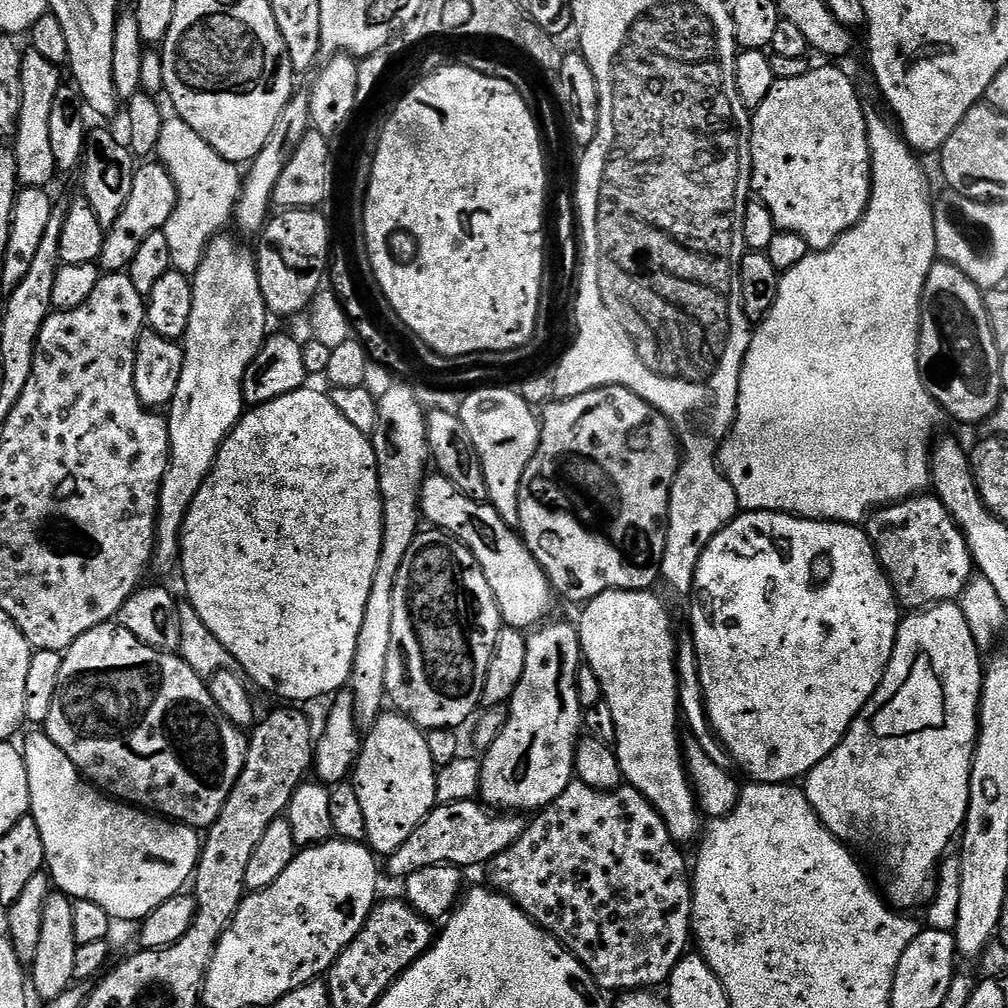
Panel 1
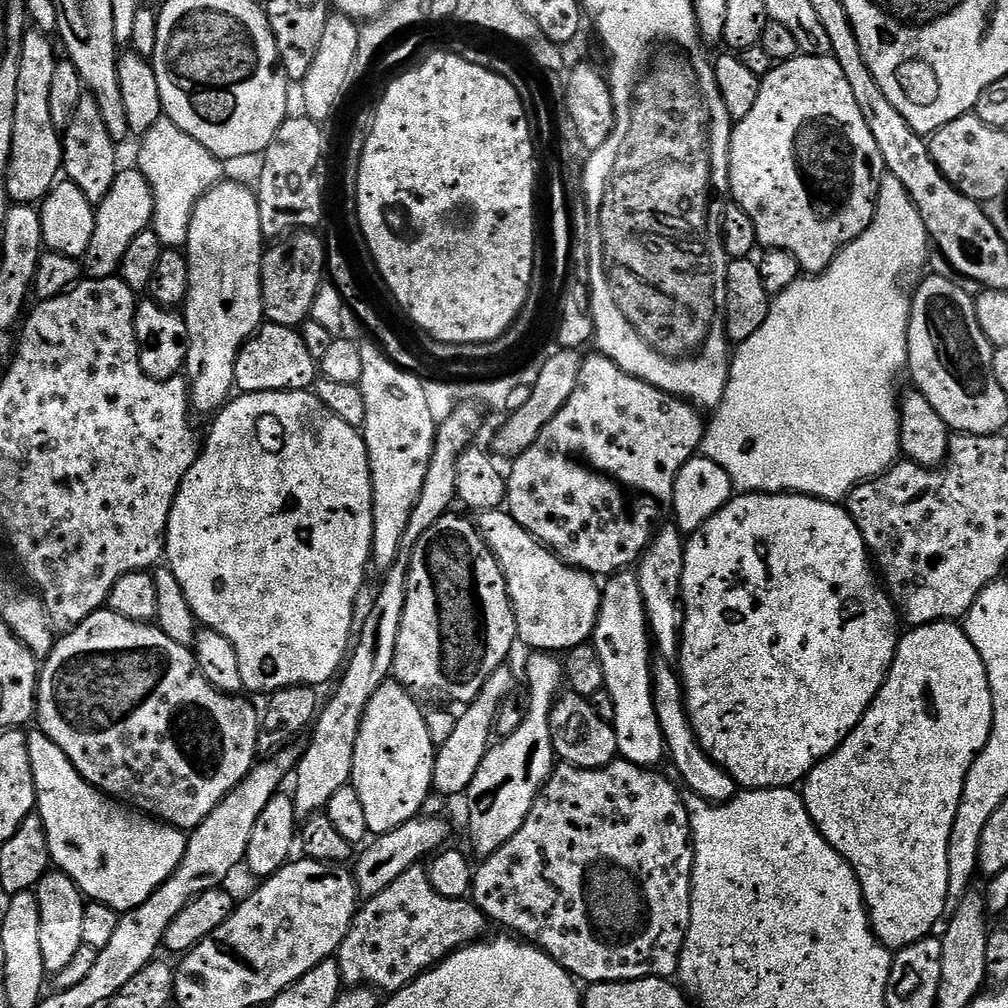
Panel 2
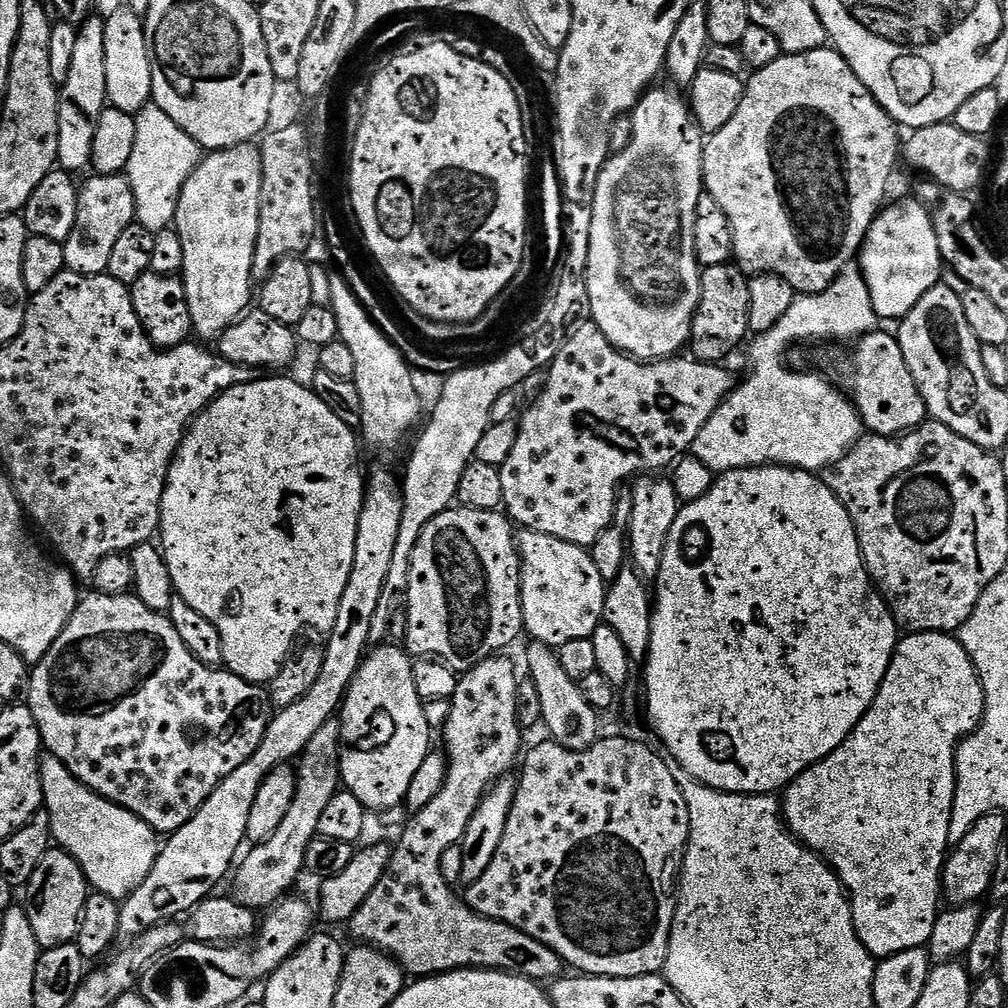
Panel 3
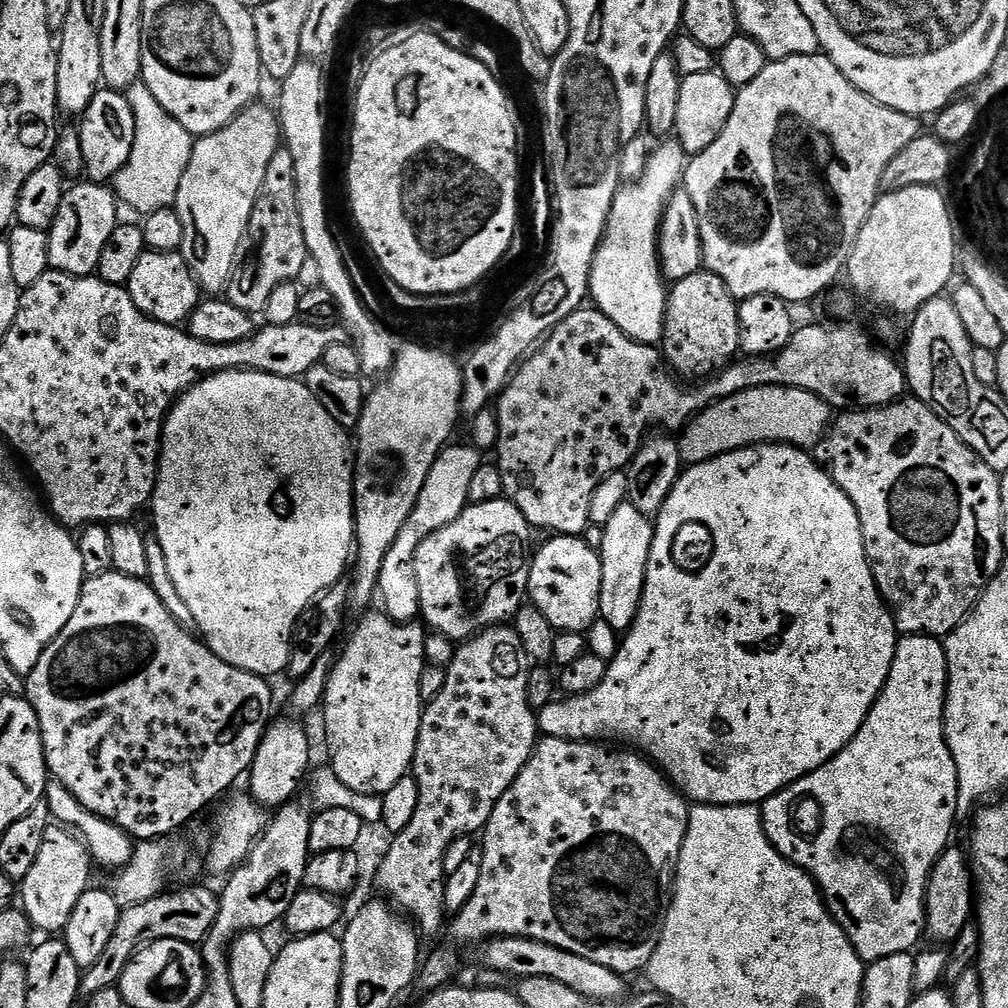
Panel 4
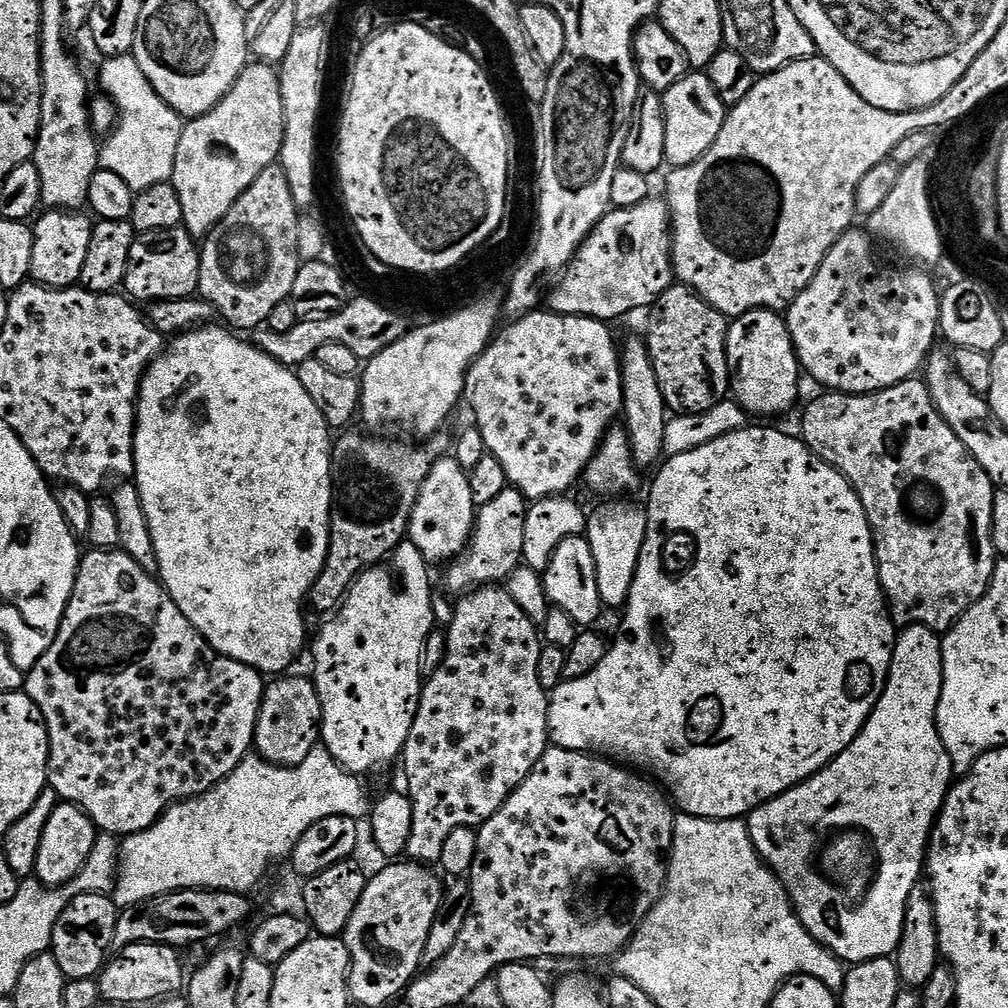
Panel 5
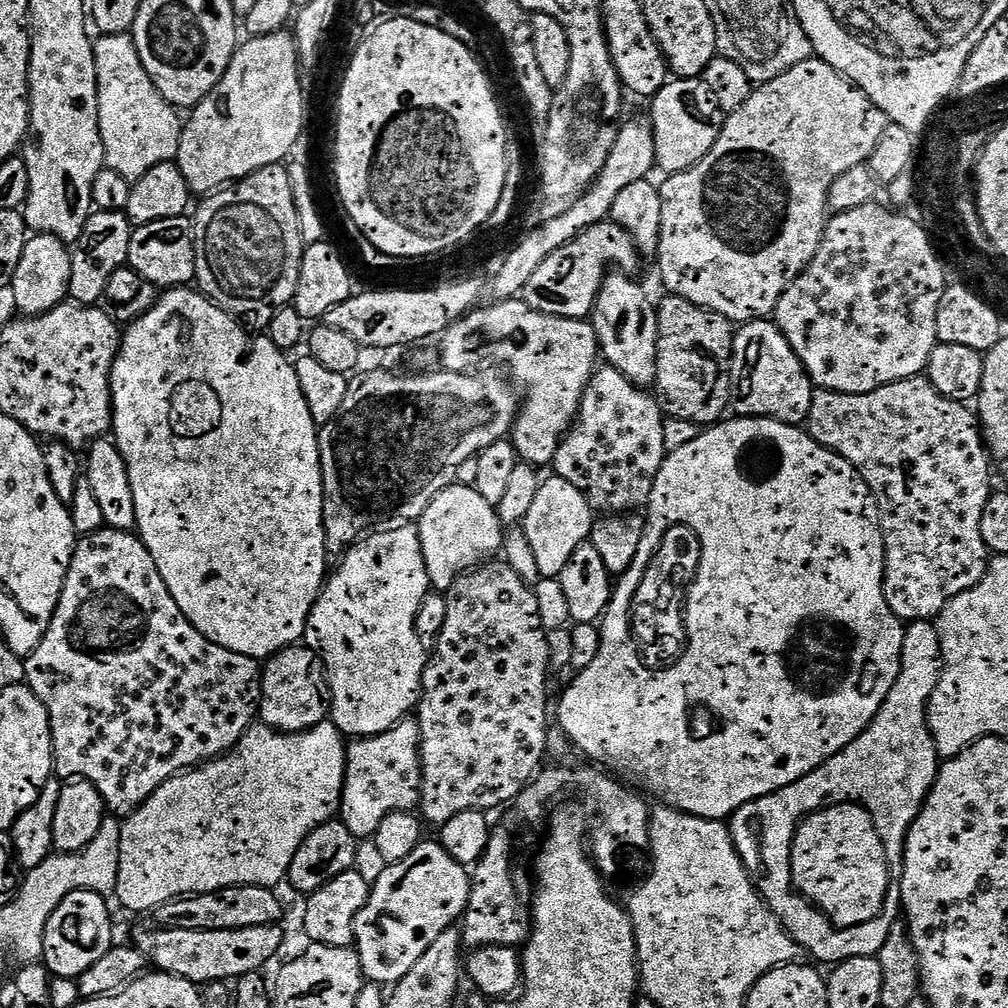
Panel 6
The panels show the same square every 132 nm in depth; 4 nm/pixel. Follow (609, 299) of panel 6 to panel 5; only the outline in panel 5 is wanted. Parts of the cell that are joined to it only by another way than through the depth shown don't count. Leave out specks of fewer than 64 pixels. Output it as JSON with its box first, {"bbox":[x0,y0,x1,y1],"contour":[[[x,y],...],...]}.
{"bbox":[620,336,670,466],"contour":[[[632,336],[625,344],[623,341],[620,369],[624,374],[622,420],[631,438],[632,453],[637,464],[647,466],[654,463],[655,465],[664,456],[664,439],[670,419],[670,409],[664,400],[662,386],[658,386],[658,374],[654,374],[652,360],[648,357],[648,345],[641,337],[639,340],[638,337]]]}

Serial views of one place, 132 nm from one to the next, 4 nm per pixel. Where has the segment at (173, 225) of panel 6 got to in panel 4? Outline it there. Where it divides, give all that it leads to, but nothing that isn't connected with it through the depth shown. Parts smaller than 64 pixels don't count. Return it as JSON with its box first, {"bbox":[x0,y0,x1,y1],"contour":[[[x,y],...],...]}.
{"bbox":[126,250,202,325],"contour":[[[146,250],[142,258],[138,258],[138,266],[134,266],[134,274],[130,274],[126,287],[130,298],[134,298],[134,306],[138,306],[142,314],[163,324],[183,325],[202,299],[200,283],[194,278],[183,251],[180,250]]]}

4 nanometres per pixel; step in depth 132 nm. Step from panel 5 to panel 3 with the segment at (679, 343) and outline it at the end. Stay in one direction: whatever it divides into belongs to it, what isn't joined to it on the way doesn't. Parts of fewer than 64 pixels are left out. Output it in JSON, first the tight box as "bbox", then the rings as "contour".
{"bbox":[690,262,750,362],"contour":[[[729,262],[704,268],[702,272],[702,303],[694,321],[694,339],[690,352],[697,360],[724,362],[727,356],[750,336],[750,276],[743,268]]]}

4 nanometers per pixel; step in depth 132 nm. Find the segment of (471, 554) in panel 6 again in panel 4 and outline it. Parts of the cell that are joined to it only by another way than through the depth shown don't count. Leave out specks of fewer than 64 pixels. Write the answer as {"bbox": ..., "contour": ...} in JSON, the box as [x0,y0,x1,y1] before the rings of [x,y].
{"bbox":[376,443,482,624],"contour":[[[467,443],[455,444],[445,447],[434,466],[430,466],[430,474],[426,474],[426,486],[422,486],[422,494],[418,494],[418,502],[406,526],[398,530],[398,538],[386,554],[386,562],[382,562],[382,574],[376,587],[378,600],[384,603],[382,608],[386,615],[400,624],[415,621],[420,616],[418,574],[414,571],[418,546],[422,546],[430,534],[442,530],[442,526],[450,526],[450,522],[454,522],[454,518],[458,518],[458,514],[462,514],[469,505],[470,478],[482,462],[482,453],[479,448]]]}

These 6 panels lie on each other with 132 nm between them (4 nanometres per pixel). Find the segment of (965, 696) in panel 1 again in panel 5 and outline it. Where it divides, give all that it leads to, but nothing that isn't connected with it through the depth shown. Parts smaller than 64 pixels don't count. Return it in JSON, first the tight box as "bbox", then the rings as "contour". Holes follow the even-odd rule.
{"bbox":[746,624,954,958],"contour":[[[921,624],[907,625],[897,635],[896,645],[892,648],[892,665],[888,671],[888,681],[882,690],[882,694],[878,698],[878,702],[874,706],[874,710],[870,714],[870,718],[864,724],[864,729],[860,731],[854,738],[854,742],[850,746],[846,746],[846,750],[842,750],[829,762],[822,770],[815,772],[808,780],[794,785],[790,790],[786,790],[782,794],[778,794],[772,800],[767,800],[765,804],[757,806],[753,812],[747,817],[746,823],[748,833],[754,842],[754,846],[758,850],[760,859],[771,868],[772,873],[782,882],[782,886],[788,891],[792,905],[796,910],[796,916],[806,930],[818,941],[822,946],[826,946],[836,956],[847,958],[847,956],[856,956],[852,958],[882,958],[883,956],[891,957],[896,951],[896,947],[900,945],[902,938],[902,926],[906,922],[906,906],[910,898],[910,890],[914,890],[914,886],[921,883],[922,877],[926,872],[926,861],[928,859],[928,842],[932,839],[932,828],[936,824],[936,819],[940,816],[942,806],[948,797],[948,790],[954,783],[954,773],[952,771],[952,759],[950,754],[946,754],[946,746],[942,746],[942,738],[938,734],[938,726],[936,725],[936,711],[938,710],[938,698],[942,694],[942,650],[940,649],[941,637],[932,629],[922,626]],[[841,830],[859,830],[866,834],[867,839],[874,845],[874,856],[879,862],[875,865],[875,876],[872,884],[867,892],[864,893],[860,904],[855,908],[849,897],[817,865],[812,865],[812,859],[817,859],[818,853],[821,851],[822,842],[827,841],[833,834],[839,833]]]}

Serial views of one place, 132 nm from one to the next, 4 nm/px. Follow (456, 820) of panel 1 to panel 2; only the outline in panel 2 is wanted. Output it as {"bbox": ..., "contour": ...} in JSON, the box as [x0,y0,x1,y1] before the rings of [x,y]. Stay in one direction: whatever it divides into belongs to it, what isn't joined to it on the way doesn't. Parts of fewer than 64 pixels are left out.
{"bbox":[354,815,449,898],"contour":[[[425,815],[375,837],[363,849],[365,852],[361,856],[359,853],[354,860],[354,865],[356,864],[354,879],[357,893],[364,898],[382,894],[382,890],[386,890],[386,886],[390,886],[390,882],[394,882],[394,878],[399,878],[401,874],[406,874],[406,870],[417,867],[423,861],[420,860],[423,856],[428,858],[441,851],[449,843],[447,840],[448,824],[444,818]]]}

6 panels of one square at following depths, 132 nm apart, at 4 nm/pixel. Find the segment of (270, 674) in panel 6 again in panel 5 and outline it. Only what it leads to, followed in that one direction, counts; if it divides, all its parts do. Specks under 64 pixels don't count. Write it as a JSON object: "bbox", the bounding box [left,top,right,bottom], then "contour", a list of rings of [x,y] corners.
{"bbox":[254,674,322,768],"contour":[[[284,674],[264,689],[260,717],[256,723],[254,748],[259,755],[284,768],[293,768],[302,762],[321,743],[320,724],[322,702],[316,689],[315,679]]]}

